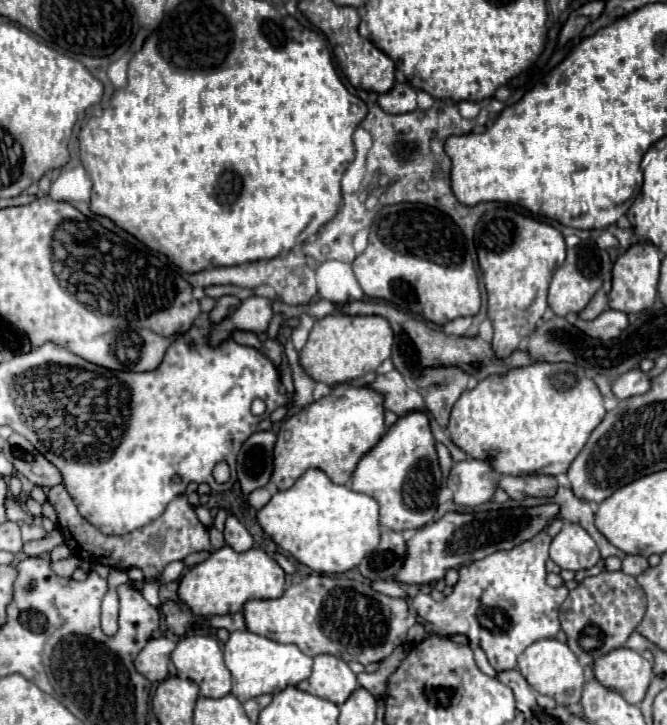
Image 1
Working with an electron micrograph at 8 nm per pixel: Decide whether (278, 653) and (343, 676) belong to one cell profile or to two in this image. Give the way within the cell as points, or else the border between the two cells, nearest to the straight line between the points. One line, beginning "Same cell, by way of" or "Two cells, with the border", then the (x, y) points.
Two cells, with the border (304, 681), (307, 680), (310, 677), (310, 674), (312, 673), (313, 657)

